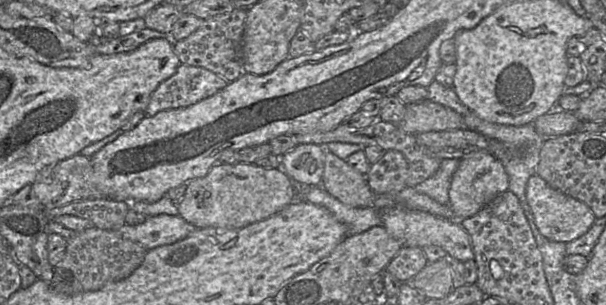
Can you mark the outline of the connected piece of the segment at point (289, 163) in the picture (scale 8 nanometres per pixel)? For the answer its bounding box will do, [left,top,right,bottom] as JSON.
[279,144,324,186]

